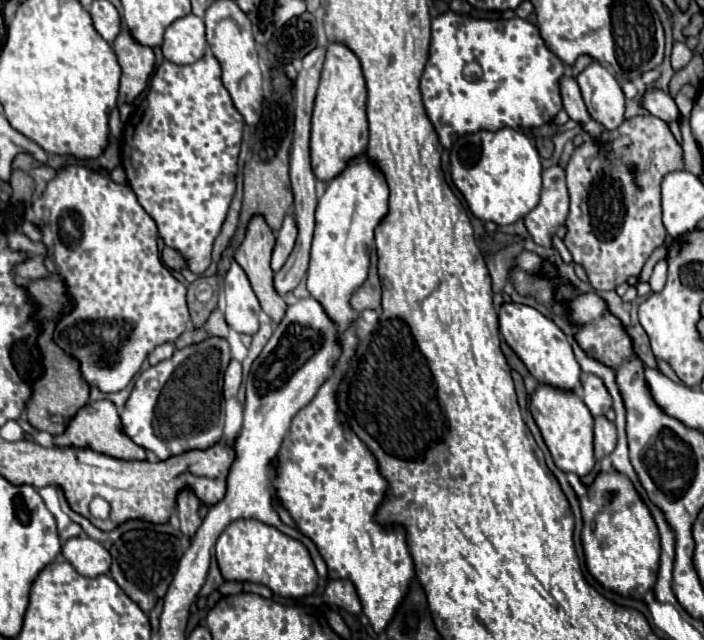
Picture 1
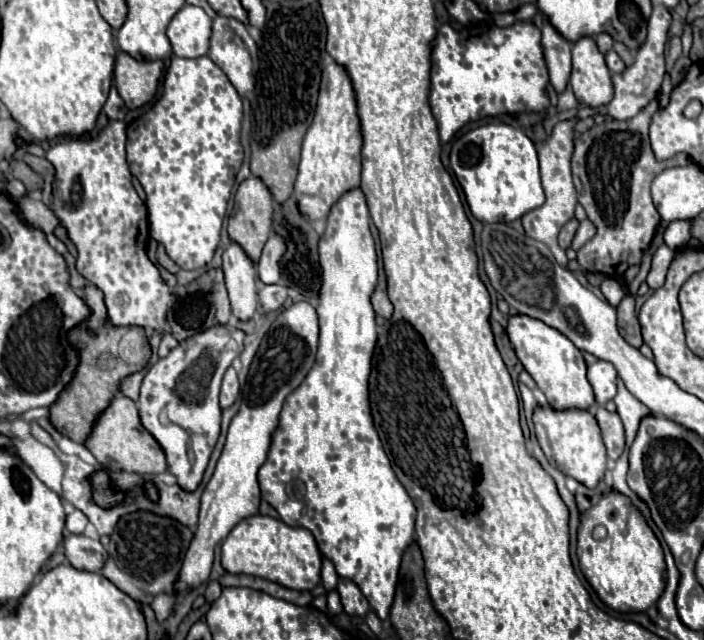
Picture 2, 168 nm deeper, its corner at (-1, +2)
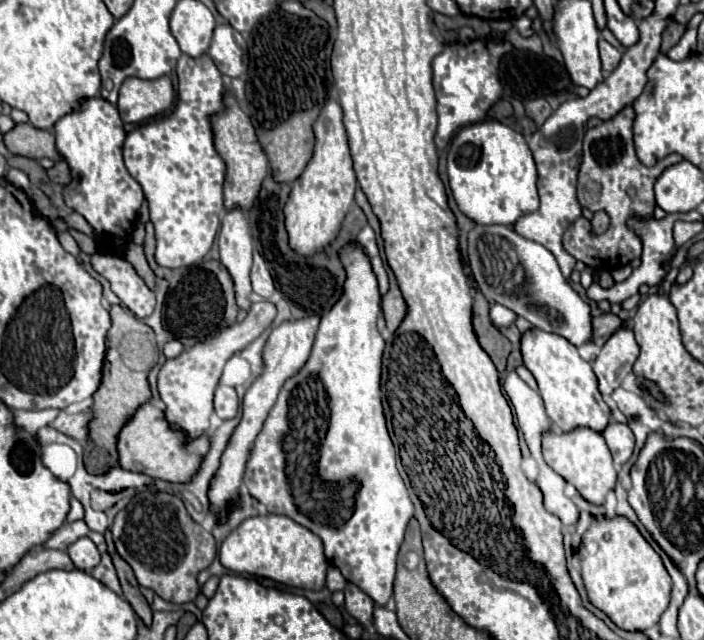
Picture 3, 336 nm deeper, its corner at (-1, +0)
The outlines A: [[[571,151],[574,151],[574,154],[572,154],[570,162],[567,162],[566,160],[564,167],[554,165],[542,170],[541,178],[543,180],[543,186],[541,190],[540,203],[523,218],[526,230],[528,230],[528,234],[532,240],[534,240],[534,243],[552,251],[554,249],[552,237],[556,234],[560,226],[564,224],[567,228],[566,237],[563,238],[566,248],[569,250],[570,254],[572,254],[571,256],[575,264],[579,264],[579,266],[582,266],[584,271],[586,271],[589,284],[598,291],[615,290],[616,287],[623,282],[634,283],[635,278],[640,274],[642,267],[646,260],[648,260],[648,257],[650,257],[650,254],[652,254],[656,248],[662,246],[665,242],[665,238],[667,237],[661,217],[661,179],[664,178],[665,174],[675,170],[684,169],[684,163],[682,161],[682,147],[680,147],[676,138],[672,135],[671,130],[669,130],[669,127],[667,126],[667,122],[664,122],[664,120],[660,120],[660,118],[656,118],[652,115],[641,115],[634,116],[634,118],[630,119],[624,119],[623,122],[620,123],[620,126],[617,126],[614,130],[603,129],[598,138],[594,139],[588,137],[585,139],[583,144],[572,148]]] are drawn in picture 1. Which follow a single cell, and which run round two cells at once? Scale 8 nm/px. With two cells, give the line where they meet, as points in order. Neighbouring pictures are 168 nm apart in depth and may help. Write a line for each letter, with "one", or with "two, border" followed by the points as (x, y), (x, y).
A: two, border (564, 166), (569, 200), (565, 224)

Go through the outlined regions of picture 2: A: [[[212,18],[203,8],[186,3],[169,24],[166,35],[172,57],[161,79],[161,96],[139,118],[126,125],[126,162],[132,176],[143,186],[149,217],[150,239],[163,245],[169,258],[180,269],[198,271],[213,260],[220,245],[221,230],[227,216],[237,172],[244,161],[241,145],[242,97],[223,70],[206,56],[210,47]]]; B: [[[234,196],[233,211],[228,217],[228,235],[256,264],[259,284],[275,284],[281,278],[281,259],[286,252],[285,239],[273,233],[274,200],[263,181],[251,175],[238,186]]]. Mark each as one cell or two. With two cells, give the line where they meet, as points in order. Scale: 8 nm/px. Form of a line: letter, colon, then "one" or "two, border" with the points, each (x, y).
A: two, border (172, 55), (189, 58), (205, 55)
B: two, border (272, 232), (264, 243), (260, 257), (257, 260), (257, 265)

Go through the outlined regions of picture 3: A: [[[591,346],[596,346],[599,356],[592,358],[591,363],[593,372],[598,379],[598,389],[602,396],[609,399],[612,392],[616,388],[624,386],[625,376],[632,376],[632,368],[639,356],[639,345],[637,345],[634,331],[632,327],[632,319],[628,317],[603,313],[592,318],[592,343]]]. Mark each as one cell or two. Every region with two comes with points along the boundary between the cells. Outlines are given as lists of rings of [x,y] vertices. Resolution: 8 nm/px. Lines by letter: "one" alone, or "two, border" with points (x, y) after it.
A: two, border (622, 318), (621, 323), (602, 345), (597, 348)

